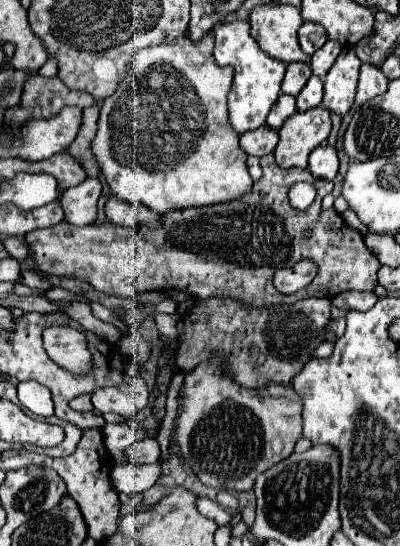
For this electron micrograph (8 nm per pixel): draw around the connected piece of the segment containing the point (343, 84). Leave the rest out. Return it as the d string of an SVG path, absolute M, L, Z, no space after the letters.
M344 48L324 78L322 106L338 116L346 116L354 104L360 60L352 48Z

